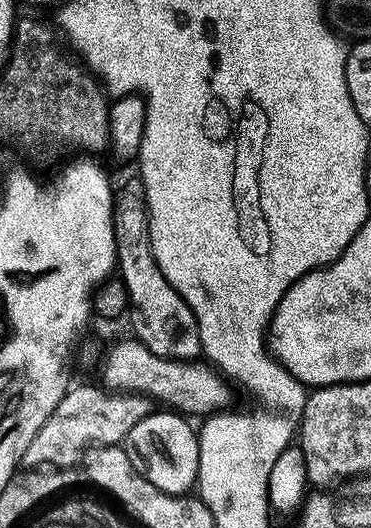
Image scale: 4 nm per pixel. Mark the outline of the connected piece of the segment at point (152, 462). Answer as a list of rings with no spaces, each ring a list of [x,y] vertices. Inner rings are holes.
[[[172,411],[153,412],[152,416],[142,423],[138,423],[138,427],[134,427],[134,431],[130,431],[126,442],[132,460],[142,470],[144,477],[150,479],[150,483],[154,483],[154,487],[158,487],[158,491],[166,491],[166,495],[171,497],[183,497],[191,494],[197,488],[200,479],[200,438],[197,430],[195,428],[192,430],[183,420],[187,421],[183,416]]]

